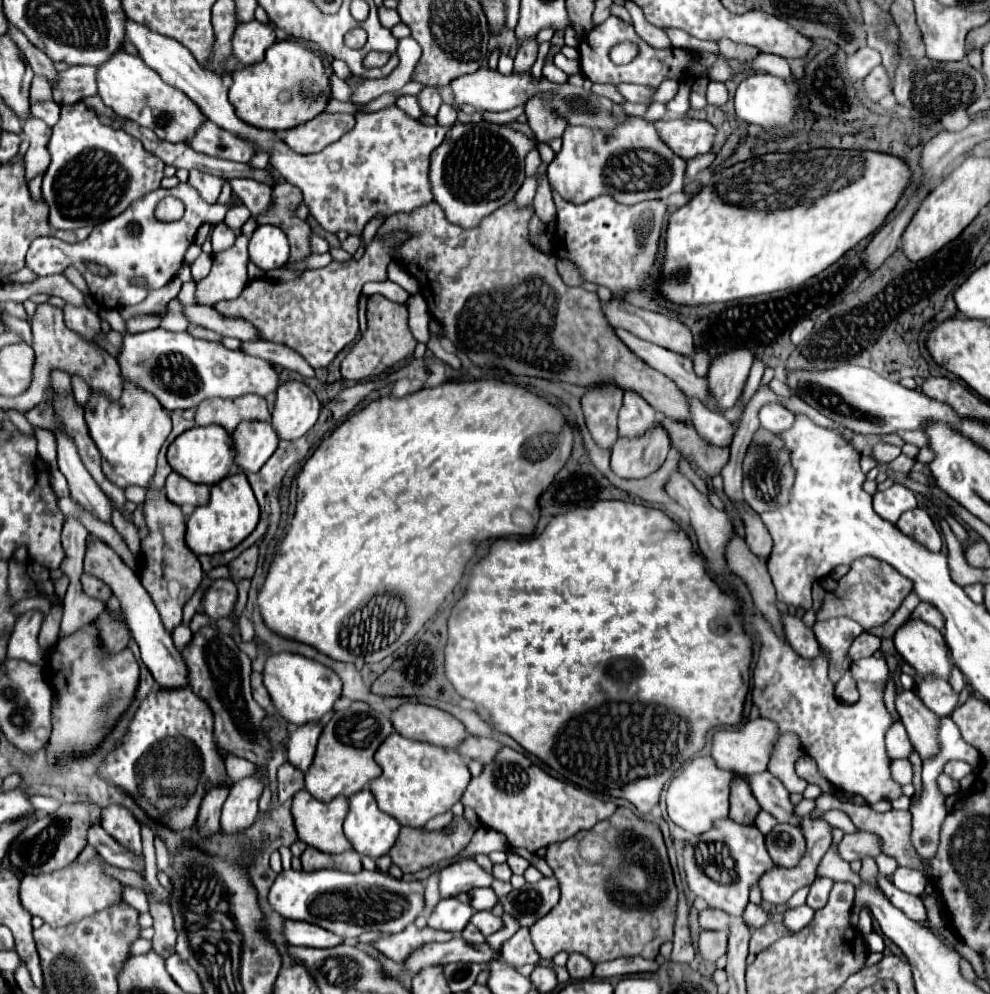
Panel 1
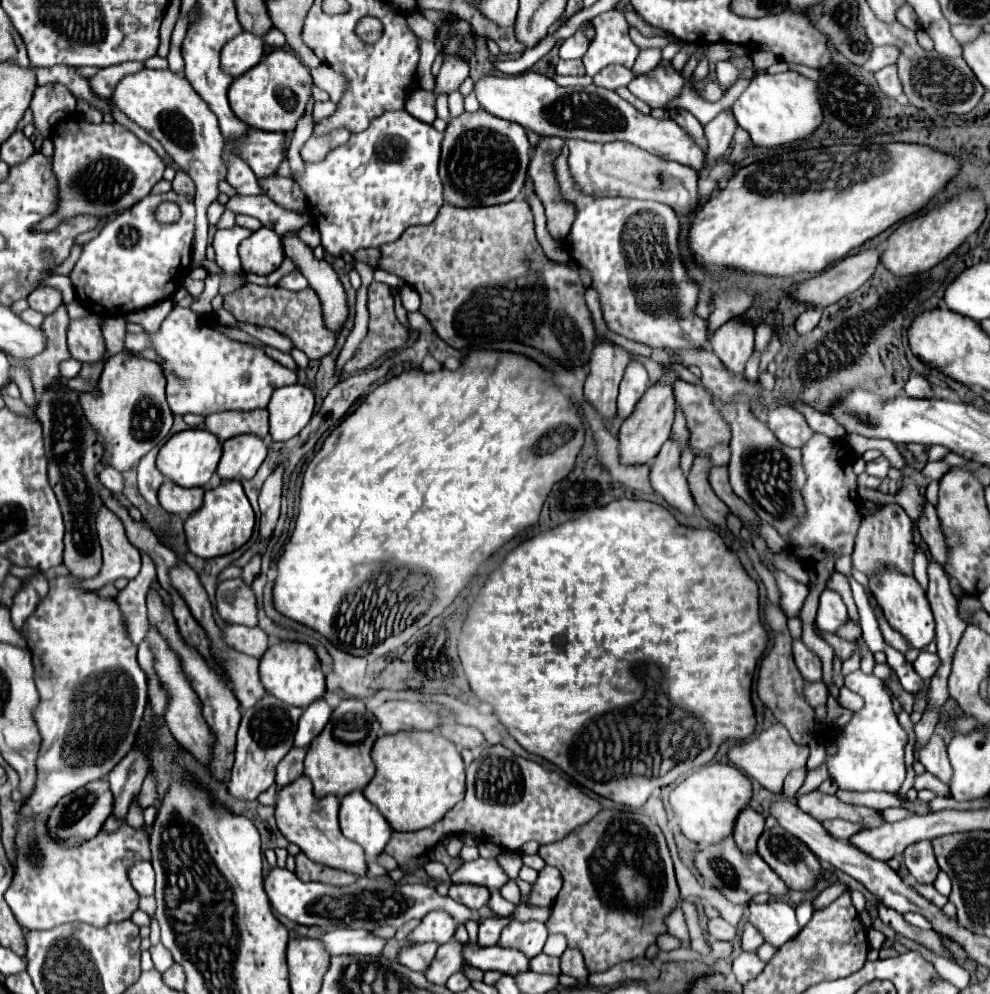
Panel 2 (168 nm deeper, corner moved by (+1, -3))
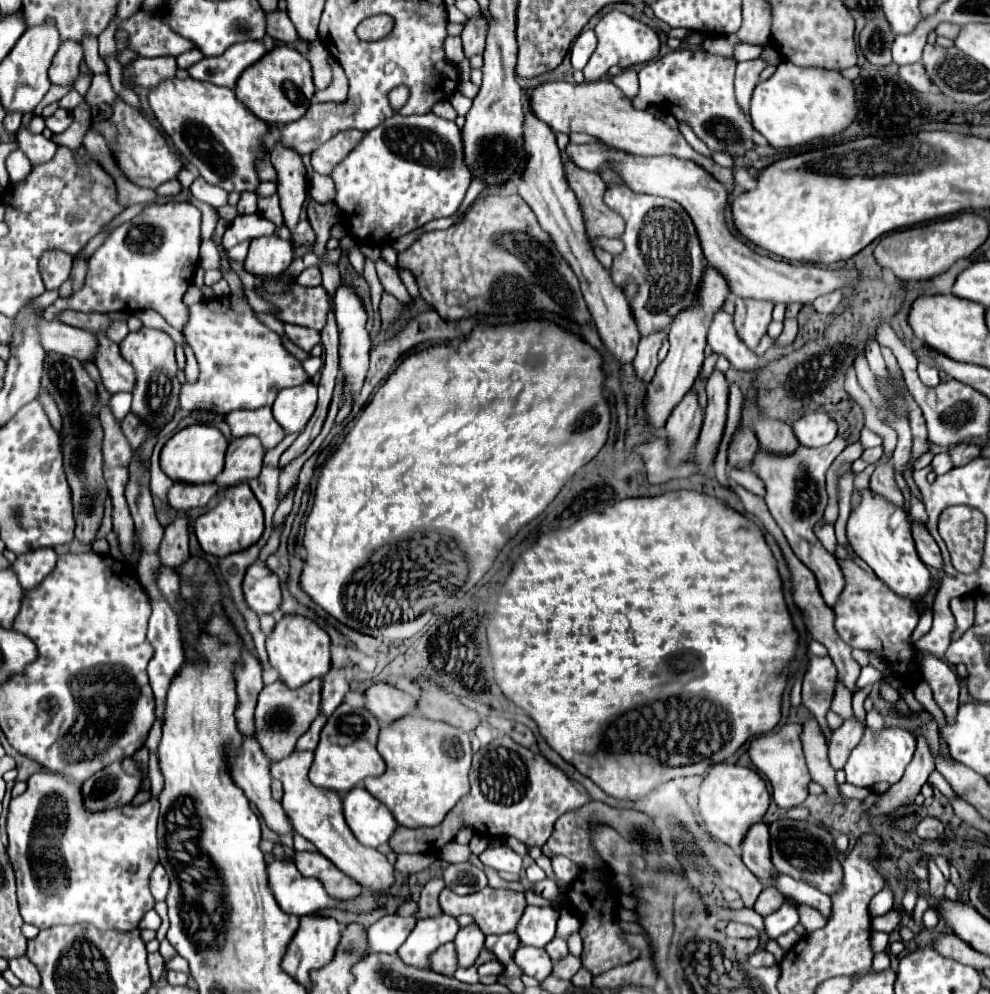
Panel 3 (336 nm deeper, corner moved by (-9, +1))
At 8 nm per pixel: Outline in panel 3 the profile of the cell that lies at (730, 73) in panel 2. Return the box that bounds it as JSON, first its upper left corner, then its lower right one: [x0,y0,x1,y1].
[734,58,766,114]

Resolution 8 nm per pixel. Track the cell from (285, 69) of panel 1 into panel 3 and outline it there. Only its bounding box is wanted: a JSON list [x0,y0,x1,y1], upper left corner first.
[236,46,316,124]

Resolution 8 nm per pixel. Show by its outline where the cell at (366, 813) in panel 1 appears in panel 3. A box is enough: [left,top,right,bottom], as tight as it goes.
[344,786,398,848]

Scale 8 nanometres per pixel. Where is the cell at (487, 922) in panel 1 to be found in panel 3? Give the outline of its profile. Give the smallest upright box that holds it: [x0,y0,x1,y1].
[486,932,522,978]

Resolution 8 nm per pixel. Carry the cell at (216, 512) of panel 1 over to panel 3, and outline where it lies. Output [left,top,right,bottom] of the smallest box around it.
[194,482,264,556]

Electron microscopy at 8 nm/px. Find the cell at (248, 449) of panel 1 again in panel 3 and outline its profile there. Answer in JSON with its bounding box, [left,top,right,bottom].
[216,436,264,486]

